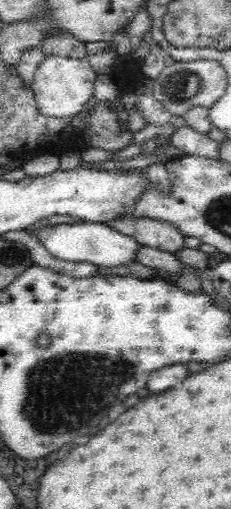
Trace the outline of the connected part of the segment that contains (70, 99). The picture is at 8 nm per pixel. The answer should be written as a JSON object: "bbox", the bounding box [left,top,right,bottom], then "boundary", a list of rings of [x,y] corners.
{"bbox":[32,56,97,119],"boundary":[[[46,56],[37,67],[32,86],[35,92],[38,112],[44,116],[55,116],[64,119],[75,116],[94,95],[94,84],[97,73],[87,58],[67,58],[66,56]]]}

